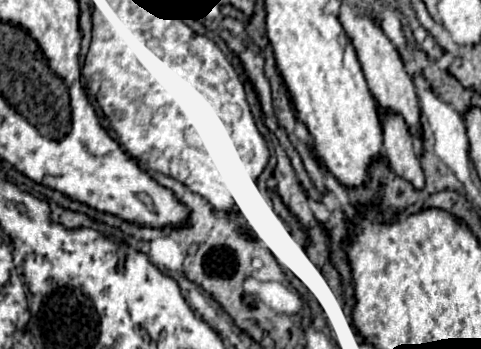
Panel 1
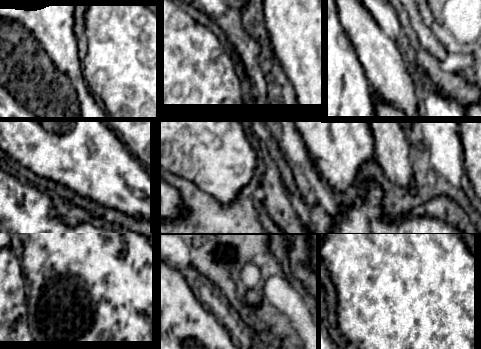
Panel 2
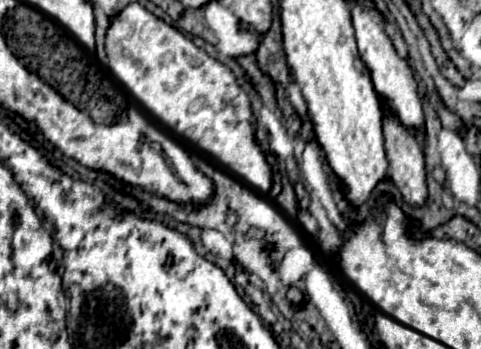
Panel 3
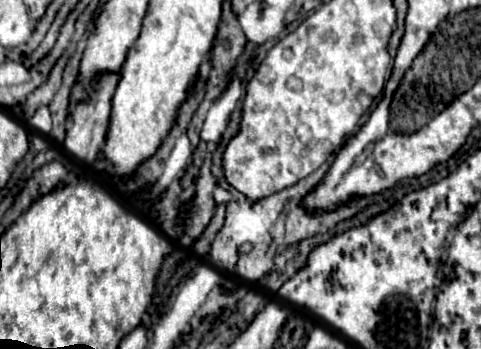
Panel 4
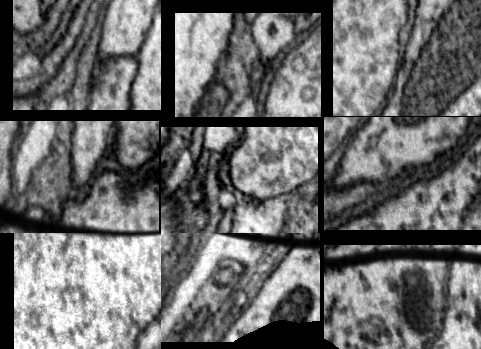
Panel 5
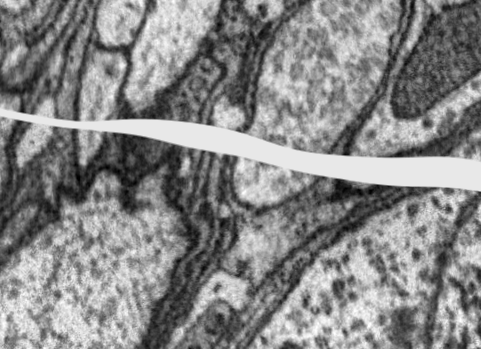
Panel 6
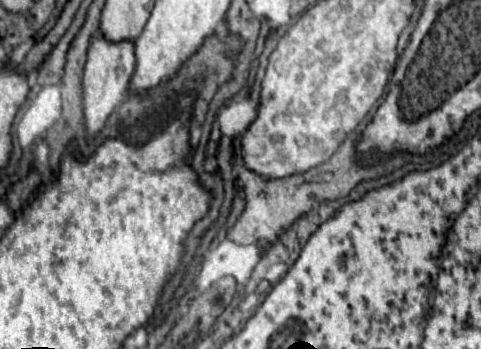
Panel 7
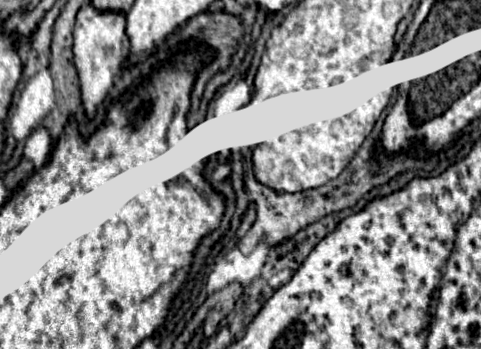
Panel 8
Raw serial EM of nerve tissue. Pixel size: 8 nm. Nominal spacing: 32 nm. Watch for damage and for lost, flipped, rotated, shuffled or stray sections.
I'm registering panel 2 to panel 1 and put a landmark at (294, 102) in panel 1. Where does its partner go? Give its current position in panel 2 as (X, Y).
(292, 94)

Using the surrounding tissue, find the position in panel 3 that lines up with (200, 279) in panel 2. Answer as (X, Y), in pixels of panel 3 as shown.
(241, 276)

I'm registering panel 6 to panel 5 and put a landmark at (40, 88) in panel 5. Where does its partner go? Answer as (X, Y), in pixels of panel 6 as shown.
(29, 88)

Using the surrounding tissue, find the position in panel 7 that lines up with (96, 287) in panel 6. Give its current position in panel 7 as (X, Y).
(101, 257)

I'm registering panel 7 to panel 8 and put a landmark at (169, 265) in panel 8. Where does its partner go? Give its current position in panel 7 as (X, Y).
(163, 254)

